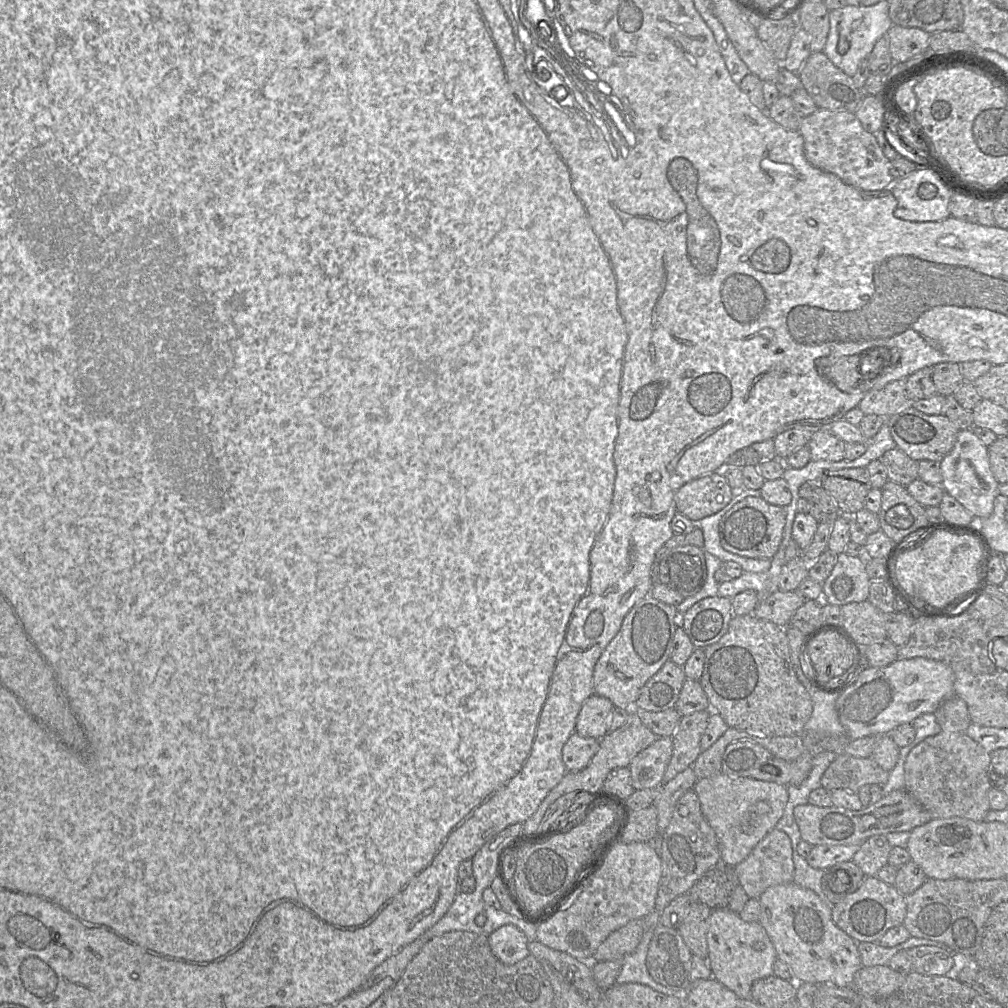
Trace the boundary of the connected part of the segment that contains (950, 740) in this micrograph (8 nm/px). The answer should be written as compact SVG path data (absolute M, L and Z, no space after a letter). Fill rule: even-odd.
M953 695L946 699L934 715L941 731L922 740L908 754L905 762L904 788L933 818L963 817L983 821L991 809L987 796L989 789L993 787L989 779L990 753L967 735L966 730L971 724L971 719L967 704L962 698Z

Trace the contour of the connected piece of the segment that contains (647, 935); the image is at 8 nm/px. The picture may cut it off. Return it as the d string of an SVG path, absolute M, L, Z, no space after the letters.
M645 930L636 949L621 959L621 971L616 979L616 984L638 983L649 986L659 993L673 995L672 990L656 983L646 968L646 955L653 932L654 930Z

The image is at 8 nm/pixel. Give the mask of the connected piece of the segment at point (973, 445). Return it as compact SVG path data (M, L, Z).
M972 429L959 431L954 448L940 461L940 469L941 487L946 494L955 498L977 521L982 521L991 515L1000 484L990 467L988 447Z

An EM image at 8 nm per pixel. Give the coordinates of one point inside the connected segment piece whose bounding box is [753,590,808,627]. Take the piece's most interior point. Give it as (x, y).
(779, 608)

